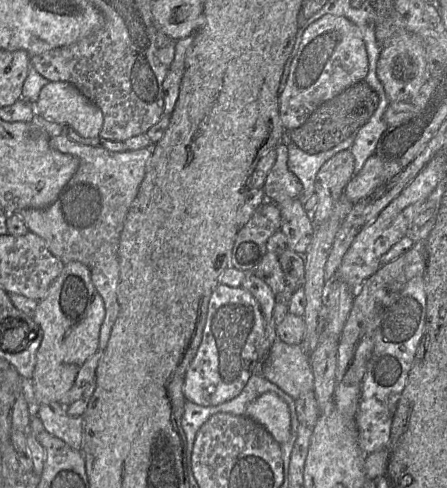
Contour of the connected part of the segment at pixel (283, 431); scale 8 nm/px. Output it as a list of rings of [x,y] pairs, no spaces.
[[[266,392],[248,404],[245,416],[263,426],[279,444],[290,437],[289,408],[274,392]]]

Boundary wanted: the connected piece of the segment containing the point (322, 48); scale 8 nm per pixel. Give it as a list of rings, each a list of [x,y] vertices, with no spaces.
[[[330,14],[312,22],[303,32],[283,91],[278,97],[280,120],[286,131],[300,127],[322,104],[364,81],[367,73],[366,47],[355,24],[343,16]]]

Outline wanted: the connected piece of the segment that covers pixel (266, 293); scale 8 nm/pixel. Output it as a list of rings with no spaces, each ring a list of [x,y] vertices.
[[[247,274],[241,287],[249,291],[260,304],[261,310],[265,317],[267,340],[270,349],[272,343],[277,339],[276,325],[273,323],[273,311],[275,307],[276,295],[262,279],[254,274]]]

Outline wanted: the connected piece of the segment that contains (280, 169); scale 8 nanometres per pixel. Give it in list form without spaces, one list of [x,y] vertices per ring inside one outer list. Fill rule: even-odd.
[[[279,143],[277,158],[264,185],[267,200],[281,203],[287,199],[303,198],[303,185],[288,167],[288,146]]]

